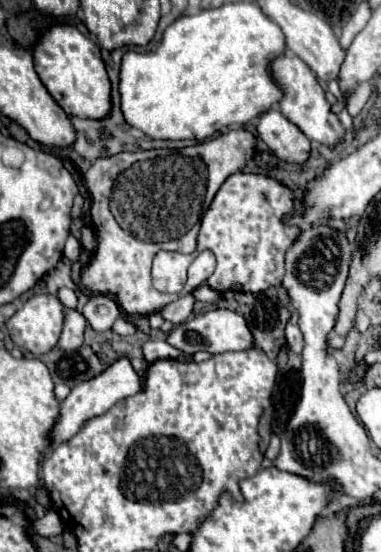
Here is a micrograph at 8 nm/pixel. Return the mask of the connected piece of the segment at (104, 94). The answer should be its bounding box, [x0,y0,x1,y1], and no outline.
[33,23,111,119]

